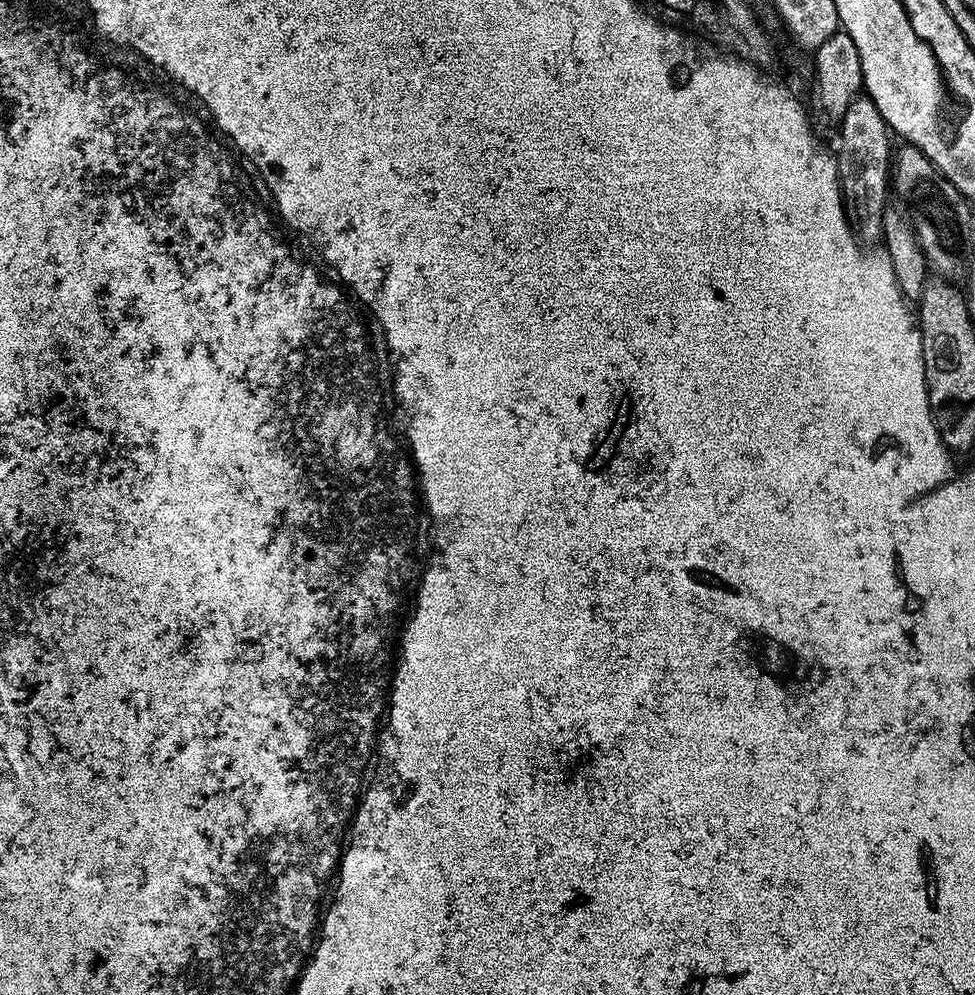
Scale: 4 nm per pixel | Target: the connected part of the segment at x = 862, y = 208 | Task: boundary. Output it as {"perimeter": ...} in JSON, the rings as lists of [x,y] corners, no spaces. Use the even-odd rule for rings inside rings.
{"perimeter":[[[859,94],[853,98],[838,120],[838,125],[840,152],[838,151],[836,156],[836,165],[840,171],[840,190],[844,193],[844,207],[855,231],[865,241],[879,241],[884,231],[884,209],[890,204],[888,192],[890,196],[890,169],[894,159],[893,133],[882,118],[878,106],[874,106],[867,94]]]}

